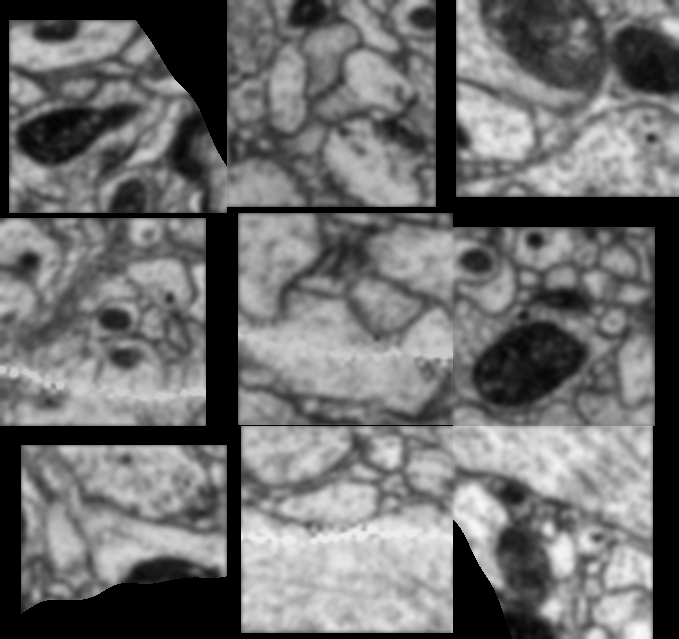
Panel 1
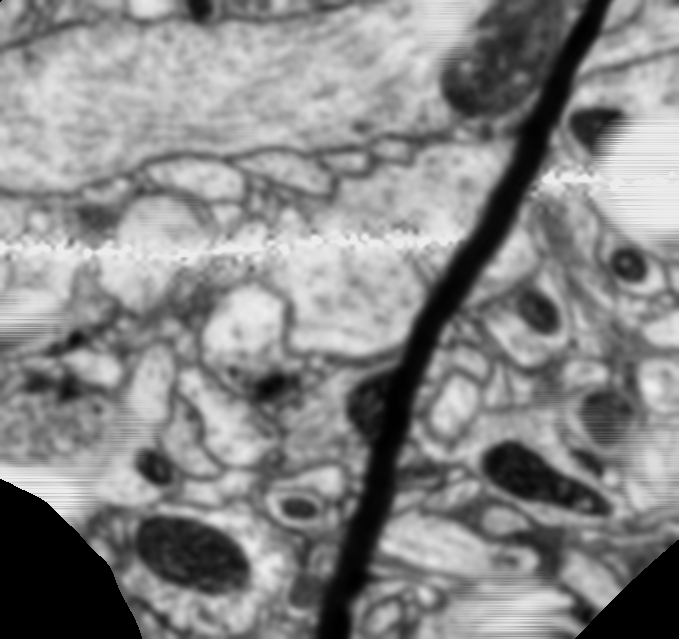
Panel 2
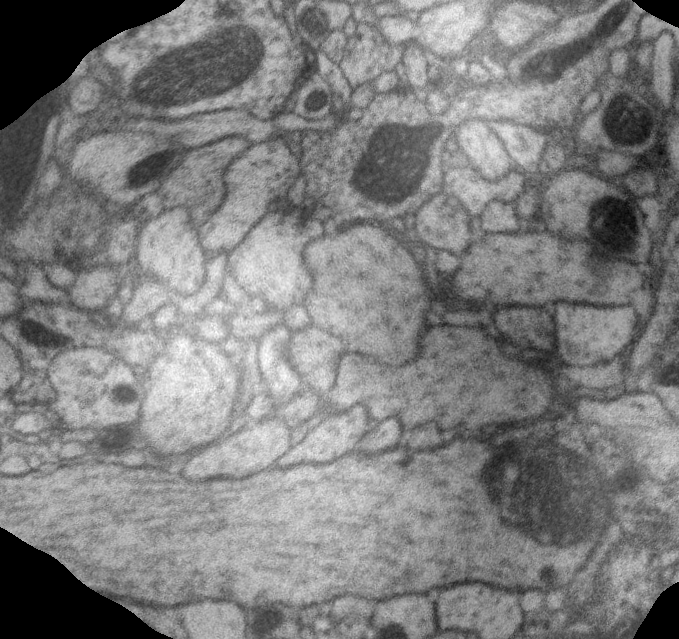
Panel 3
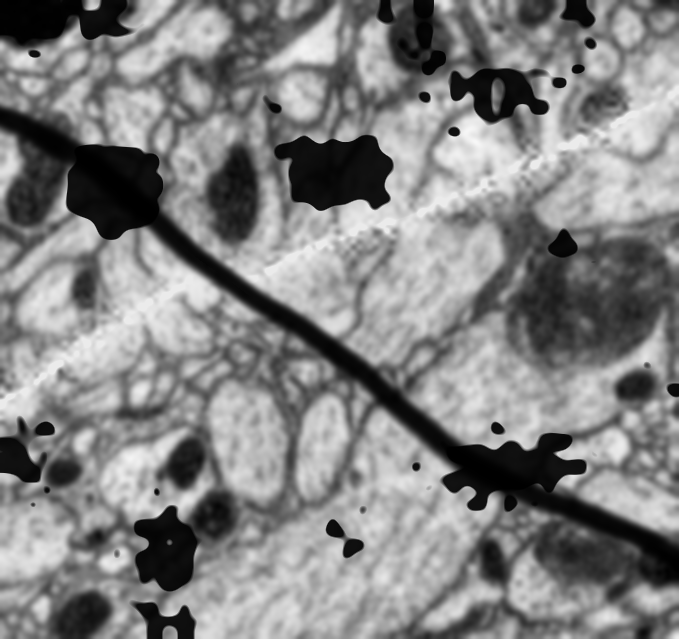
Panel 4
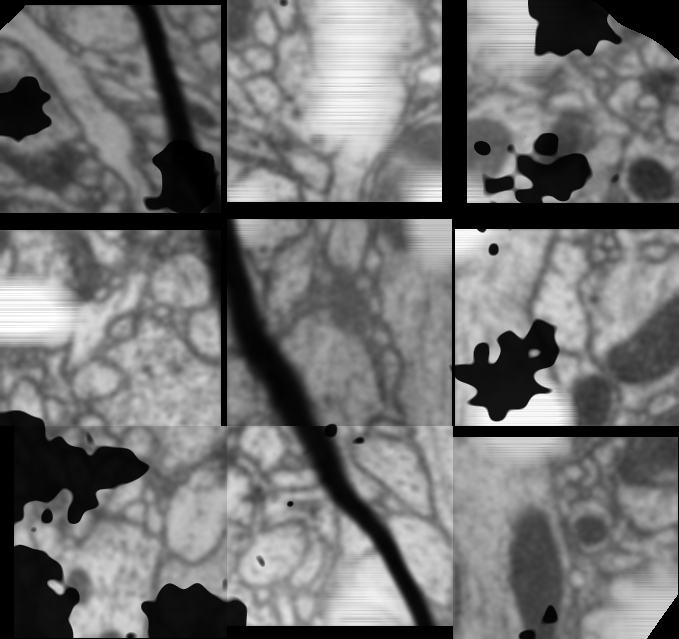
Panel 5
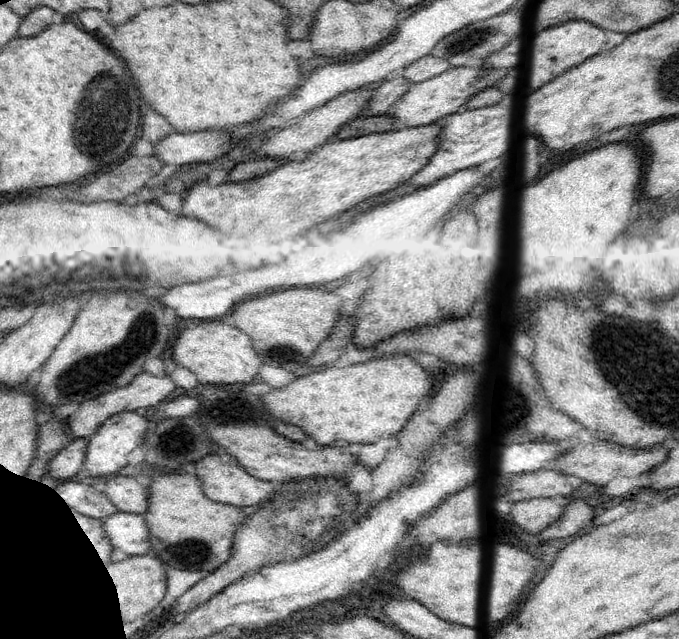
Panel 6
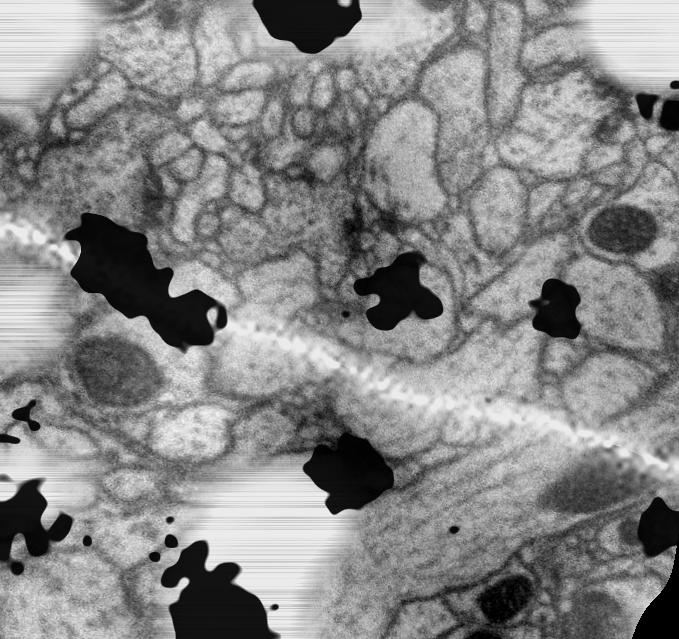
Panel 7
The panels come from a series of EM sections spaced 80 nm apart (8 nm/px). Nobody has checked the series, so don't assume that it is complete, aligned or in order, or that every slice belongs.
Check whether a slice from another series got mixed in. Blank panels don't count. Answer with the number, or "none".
6

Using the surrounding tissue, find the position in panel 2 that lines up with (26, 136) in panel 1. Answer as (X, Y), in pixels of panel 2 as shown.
(479, 458)

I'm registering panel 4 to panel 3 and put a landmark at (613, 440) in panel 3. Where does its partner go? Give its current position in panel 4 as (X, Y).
(601, 217)

